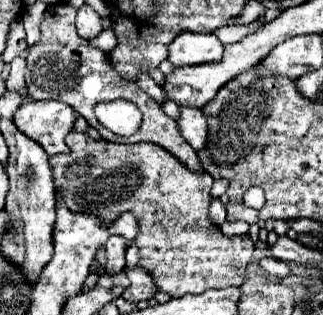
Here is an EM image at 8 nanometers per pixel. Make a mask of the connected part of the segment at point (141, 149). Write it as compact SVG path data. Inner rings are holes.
M72 130L68 136L66 136L66 144L70 146L70 154L58 154L58 156L52 156L50 158L50 164L52 164L52 172L54 172L54 180L56 180L56 188L58 186L62 186L62 196L66 198L66 204L74 210L74 212L90 212L90 214L98 214L100 218L114 218L116 220L116 210L118 212L124 212L124 210L130 210L130 212L134 212L136 214L136 218L138 218L138 222L140 222L140 232L138 232L138 236L136 236L136 246L140 248L140 266L144 268L144 270L148 270L150 272L150 276L152 276L152 280L154 280L154 284L158 286L158 290L160 292L166 292L166 294L170 294L172 298L178 298L178 296L182 296L182 294L200 294L200 292L206 292L206 290L210 290L210 288L228 288L228 286L238 286L238 284L242 284L242 274L246 274L246 266L248 266L248 262L252 260L252 252L254 252L254 242L252 242L252 238L250 238L250 234L240 234L240 236L232 236L232 238L228 238L226 234L222 234L222 230L218 228L218 226L214 226L212 222L210 222L210 218L208 218L208 206L210 206L210 202L212 202L212 196L210 196L210 190L212 190L212 182L214 182L214 178L208 174L208 172L194 172L194 170L190 170L190 168L186 168L178 158L174 158L170 152L166 152L166 150L162 150L162 146L154 146L154 144L150 144L150 142L138 142L138 144L116 144L116 142L108 142L108 140L92 140L88 134L80 134L80 132L76 132L76 130ZM88 154L92 154L94 156L94 160L92 162L88 162L86 160L86 156ZM72 162L80 162L80 164L84 164L84 162L88 162L90 166L92 166L92 170L90 170L90 174L86 176L86 178L76 178L74 182L70 182L70 186L66 186L66 180L64 180L64 172L66 172L66 166L70 166Z

